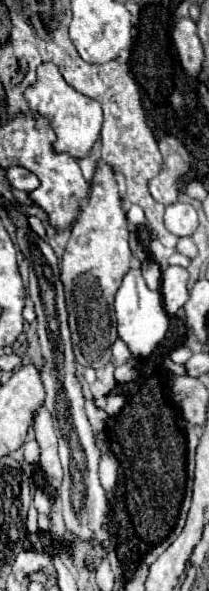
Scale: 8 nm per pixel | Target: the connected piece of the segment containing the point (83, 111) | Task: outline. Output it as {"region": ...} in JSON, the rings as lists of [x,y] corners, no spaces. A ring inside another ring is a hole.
{"region":[[[43,63],[37,69],[37,81],[25,91],[25,99],[29,103],[29,109],[41,113],[49,121],[49,127],[55,131],[55,153],[69,153],[75,159],[89,157],[91,147],[99,139],[103,123],[101,105],[97,105],[97,101],[77,93],[71,85],[67,85],[67,81],[61,77],[59,69],[53,63]]]}

